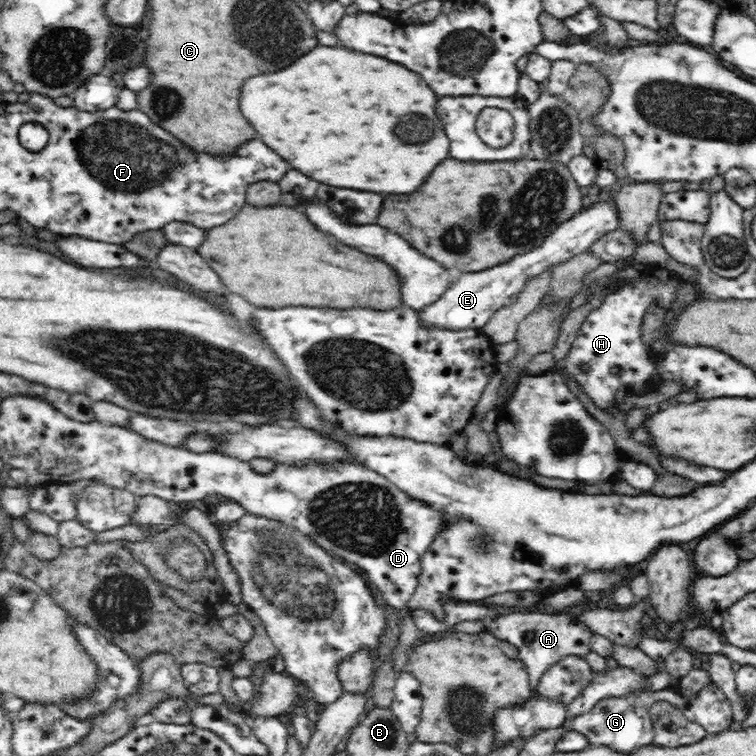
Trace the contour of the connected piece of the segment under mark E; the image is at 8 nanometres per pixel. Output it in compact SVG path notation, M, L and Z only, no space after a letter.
M612 200L591 204L576 213L568 222L564 222L556 232L552 232L552 236L548 236L546 242L542 242L542 246L537 246L526 254L513 256L506 264L498 264L490 270L464 274L460 280L458 278L453 280L452 286L446 288L436 302L416 310L420 325L454 331L472 328L482 330L499 308L513 302L512 298L527 285L527 282L530 282L530 279L559 267L577 254L588 251L596 240L616 229L618 229L618 213L614 210Z

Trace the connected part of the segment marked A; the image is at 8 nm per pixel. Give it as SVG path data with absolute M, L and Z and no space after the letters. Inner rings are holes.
M538 612L513 613L485 621L485 630L500 640L506 640L518 648L519 659L526 667L530 688L537 692L542 675L564 656L584 658L590 652L590 638L593 632L578 623L568 613L541 614Z

